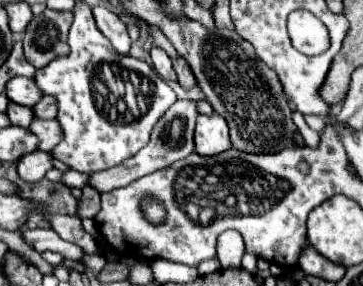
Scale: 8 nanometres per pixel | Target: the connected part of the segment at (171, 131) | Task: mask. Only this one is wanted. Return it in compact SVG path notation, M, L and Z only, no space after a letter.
M180 99L176 101L162 117L160 121L156 123L156 127L152 129L152 137L150 137L150 143L140 149L140 153L136 153L136 157L130 157L128 161L112 167L112 169L106 169L106 171L100 171L100 173L94 173L90 175L90 185L94 189L98 189L100 193L106 193L106 191L112 191L116 187L124 187L128 185L130 181L134 179L140 179L148 173L154 173L158 169L164 169L168 167L170 163L174 161L180 161L184 157L188 157L192 151L194 151L194 141L192 141L192 135L194 135L194 125L196 125L196 117L198 117L198 101L192 101L192 99Z

